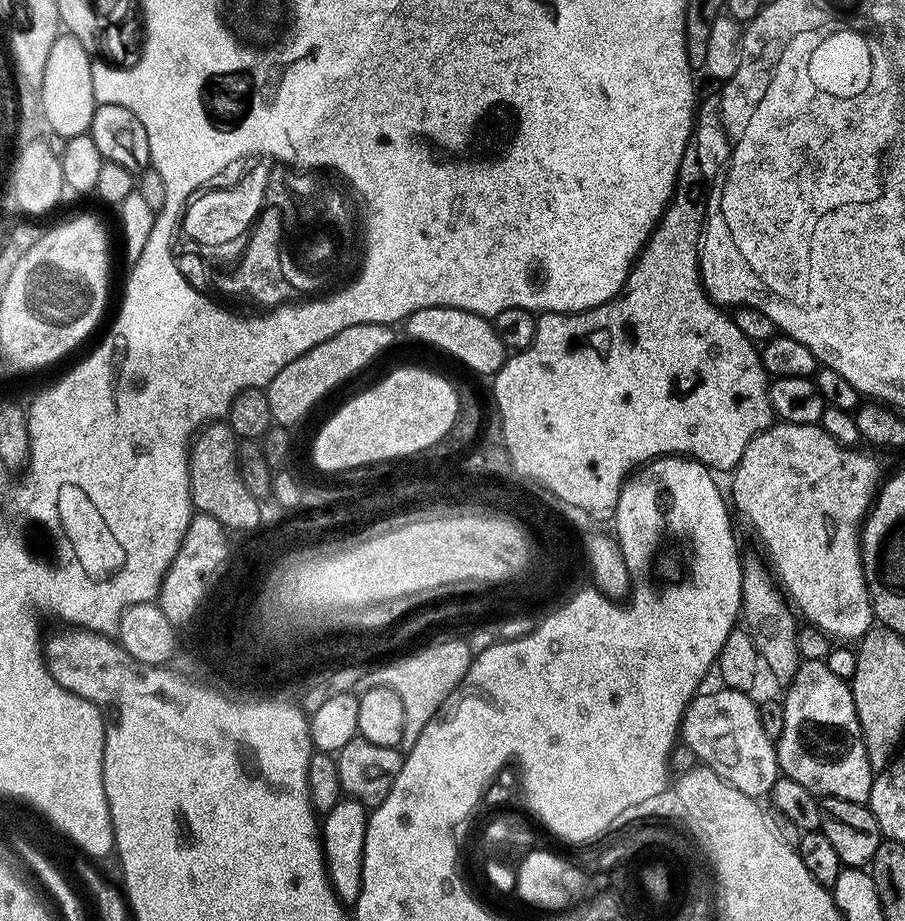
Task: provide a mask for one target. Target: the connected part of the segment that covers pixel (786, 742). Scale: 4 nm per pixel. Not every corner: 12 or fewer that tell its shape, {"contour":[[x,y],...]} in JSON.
{"contour":[[804,660],[782,698],[780,770],[818,798],[875,780],[851,685]]}

